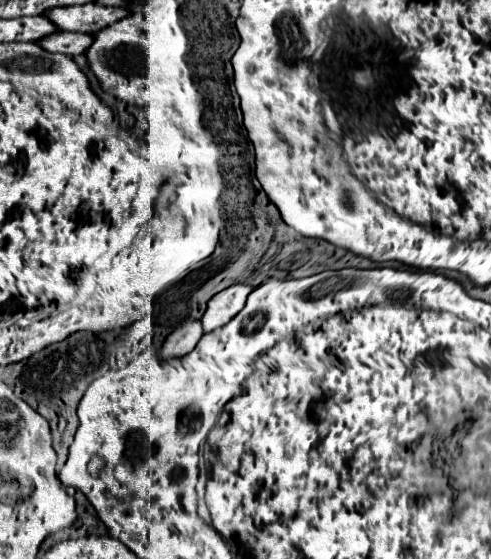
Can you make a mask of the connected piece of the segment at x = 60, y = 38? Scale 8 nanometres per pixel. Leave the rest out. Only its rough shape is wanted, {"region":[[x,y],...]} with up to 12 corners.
{"region":[[57,32],[37,42],[47,52],[83,54],[91,34]]}

